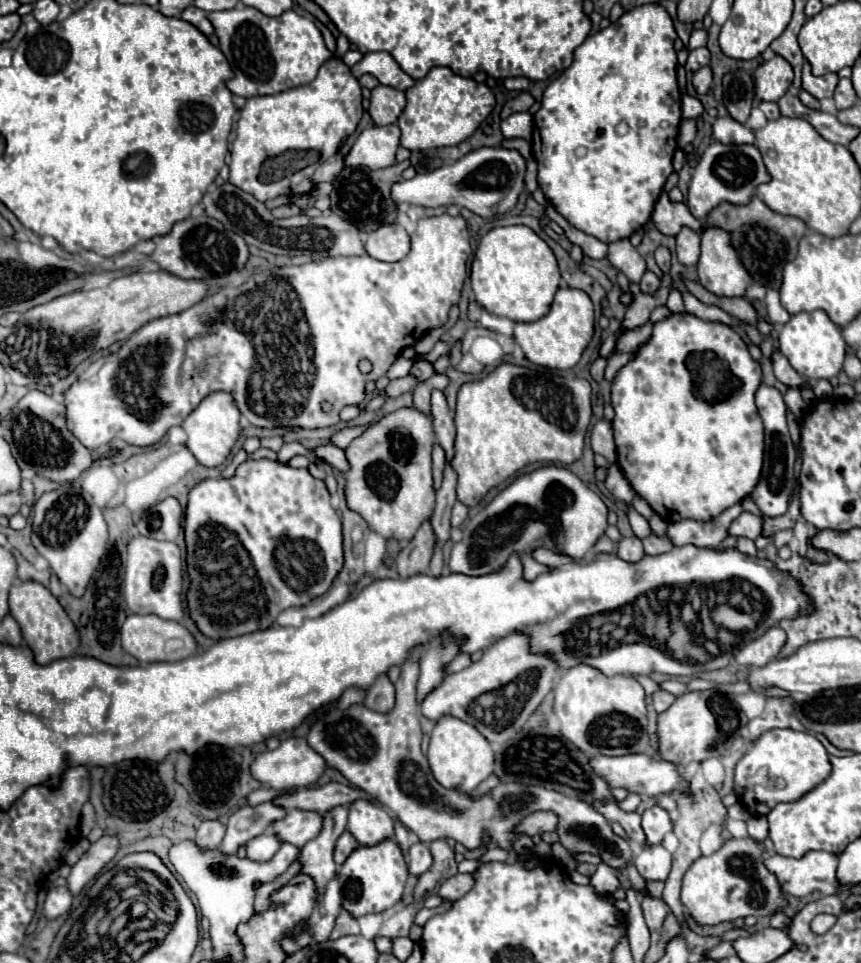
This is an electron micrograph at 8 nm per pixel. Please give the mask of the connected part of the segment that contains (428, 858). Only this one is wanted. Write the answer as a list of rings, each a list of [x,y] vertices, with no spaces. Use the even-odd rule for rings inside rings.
[[[416,842],[408,850],[408,870],[414,876],[424,874],[432,866],[432,852],[424,842]]]

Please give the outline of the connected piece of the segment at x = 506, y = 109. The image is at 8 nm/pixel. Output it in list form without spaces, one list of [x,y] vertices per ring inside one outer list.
[[[520,92],[516,98],[508,100],[502,106],[502,118],[508,118],[514,112],[528,112],[528,108],[534,104],[534,98],[528,92]]]

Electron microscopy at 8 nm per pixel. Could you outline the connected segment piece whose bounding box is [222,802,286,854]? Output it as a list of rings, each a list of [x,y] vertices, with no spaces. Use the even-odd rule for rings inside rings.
[[[272,802],[238,808],[228,818],[228,824],[226,824],[226,836],[222,840],[224,854],[236,854],[238,846],[266,832],[268,826],[272,826],[276,818],[284,818],[284,814],[286,810],[280,810],[280,806],[272,806]]]

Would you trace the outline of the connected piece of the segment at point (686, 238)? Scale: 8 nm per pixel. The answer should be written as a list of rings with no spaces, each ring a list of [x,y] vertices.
[[[684,226],[676,234],[676,254],[678,254],[678,260],[682,264],[694,266],[696,258],[700,256],[700,236],[698,236],[698,232]]]

